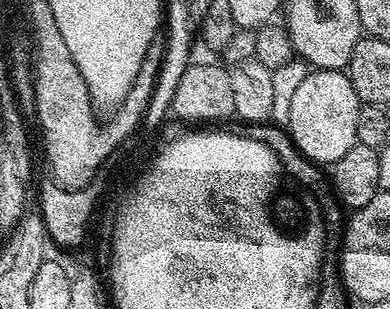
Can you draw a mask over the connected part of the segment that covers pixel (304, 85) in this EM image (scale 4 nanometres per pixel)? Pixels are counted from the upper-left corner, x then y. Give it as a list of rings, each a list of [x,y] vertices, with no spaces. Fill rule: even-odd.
[[[312,69],[299,84],[291,100],[286,126],[292,141],[311,161],[321,167],[330,167],[352,145],[357,144],[358,111],[361,102],[350,83],[347,72],[338,69]]]

